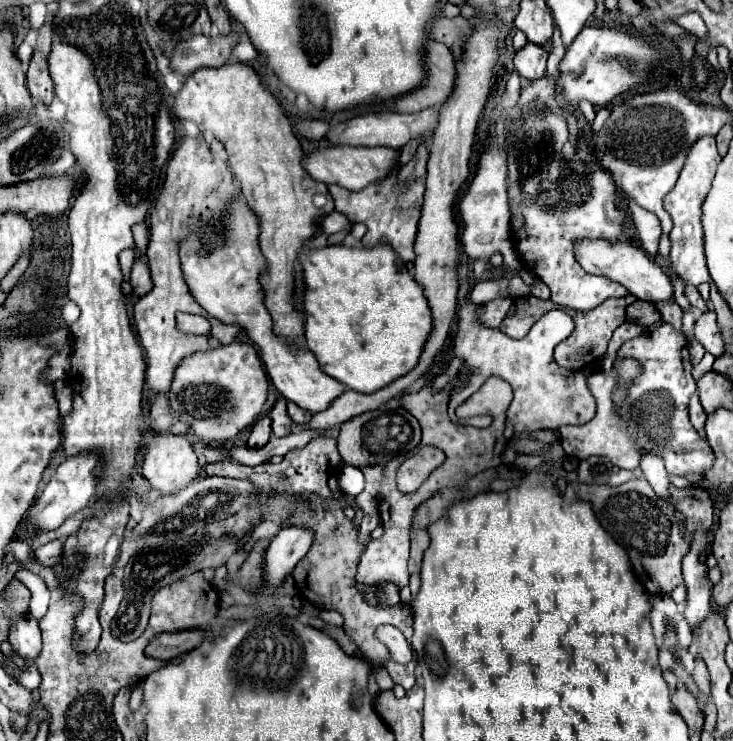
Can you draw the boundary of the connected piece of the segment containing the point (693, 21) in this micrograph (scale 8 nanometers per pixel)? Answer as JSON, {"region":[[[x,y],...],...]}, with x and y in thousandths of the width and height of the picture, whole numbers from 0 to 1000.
{"region":[[[939,16],[939,19],[930,19],[930,22],[920,24],[920,30],[922,30],[925,35],[930,35],[936,43],[947,46],[952,54],[960,54],[960,51],[963,51],[963,32],[960,32],[960,27],[955,24],[955,19]]]}

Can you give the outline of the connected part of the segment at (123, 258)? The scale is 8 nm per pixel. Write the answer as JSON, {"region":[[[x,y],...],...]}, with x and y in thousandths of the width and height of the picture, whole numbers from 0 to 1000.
{"region":[[[180,335],[164,340],[164,364],[166,364],[169,378],[177,375],[177,362],[180,362],[180,356],[183,356],[183,351],[186,351],[186,340],[183,340]]]}

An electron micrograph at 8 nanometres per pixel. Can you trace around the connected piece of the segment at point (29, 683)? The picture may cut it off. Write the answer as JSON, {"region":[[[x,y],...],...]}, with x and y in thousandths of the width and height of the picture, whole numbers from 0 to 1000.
{"region":[[[35,896],[35,901],[30,904],[30,901],[25,901],[25,907],[27,907],[27,915],[25,915],[25,920],[33,926],[33,928],[38,928],[38,931],[49,931],[56,922],[56,911],[44,896]]]}

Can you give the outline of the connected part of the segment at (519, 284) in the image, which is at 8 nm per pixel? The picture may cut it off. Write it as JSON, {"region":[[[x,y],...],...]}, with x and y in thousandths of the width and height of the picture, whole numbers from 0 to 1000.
{"region":[[[701,372],[701,375],[696,378],[696,397],[698,397],[701,402],[712,402],[712,399],[723,397],[723,386],[720,386],[709,372]]]}

